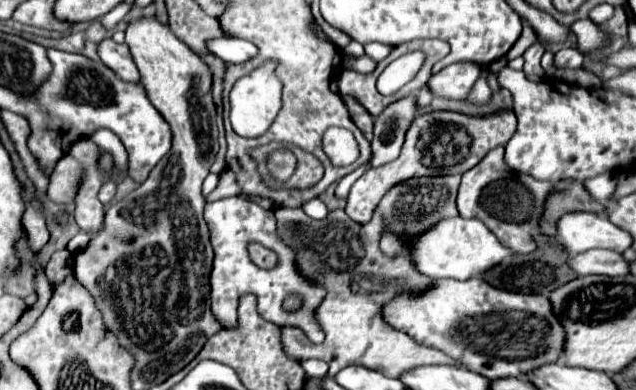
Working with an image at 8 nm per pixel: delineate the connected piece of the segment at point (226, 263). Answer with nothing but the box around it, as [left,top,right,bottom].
[204,198,324,344]

